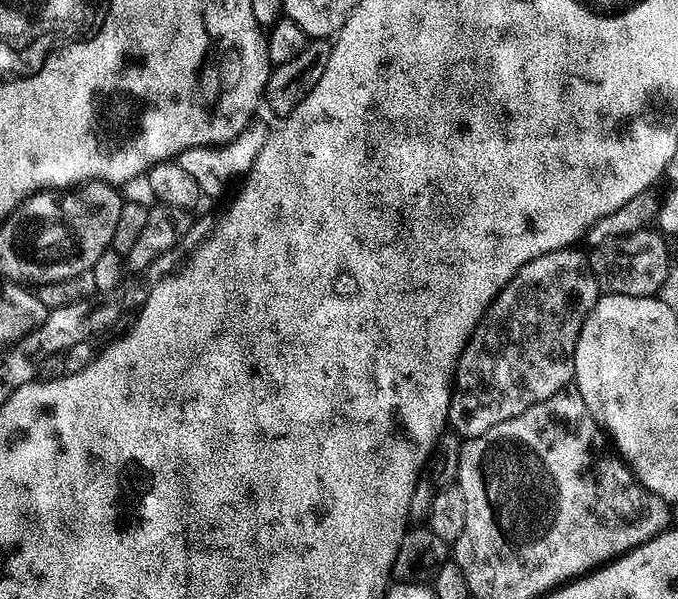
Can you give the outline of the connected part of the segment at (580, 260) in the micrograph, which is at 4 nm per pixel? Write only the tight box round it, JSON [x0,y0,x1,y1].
[448,246,602,440]

